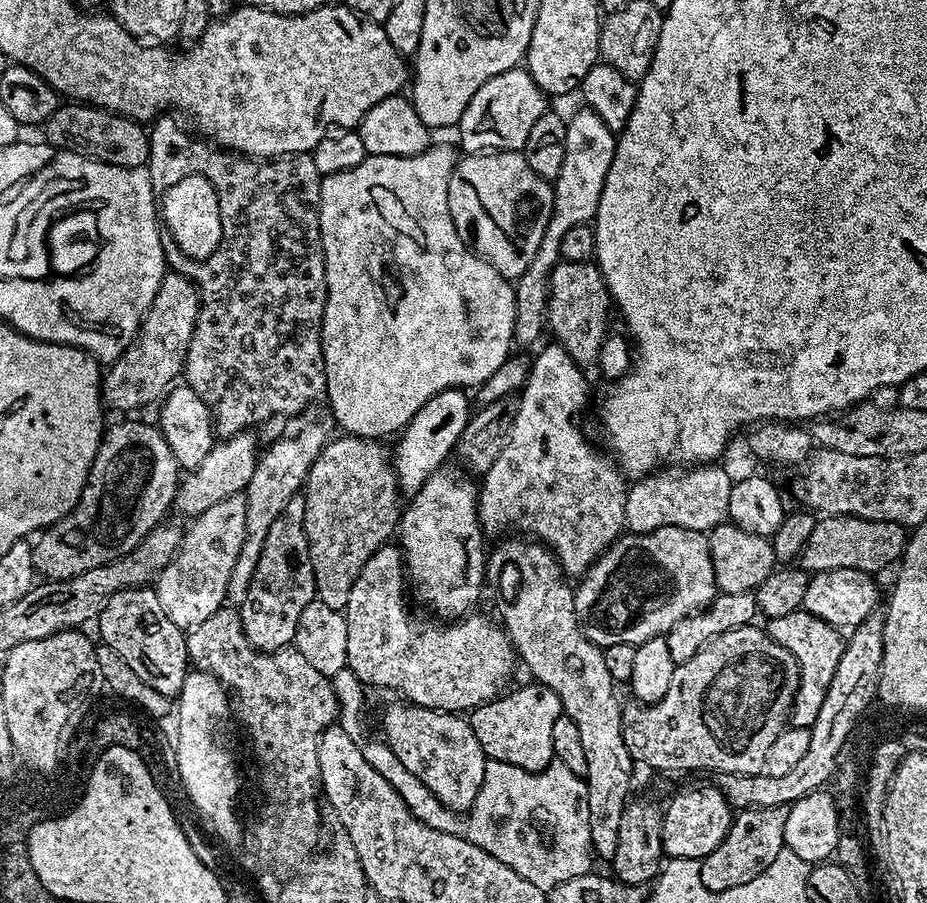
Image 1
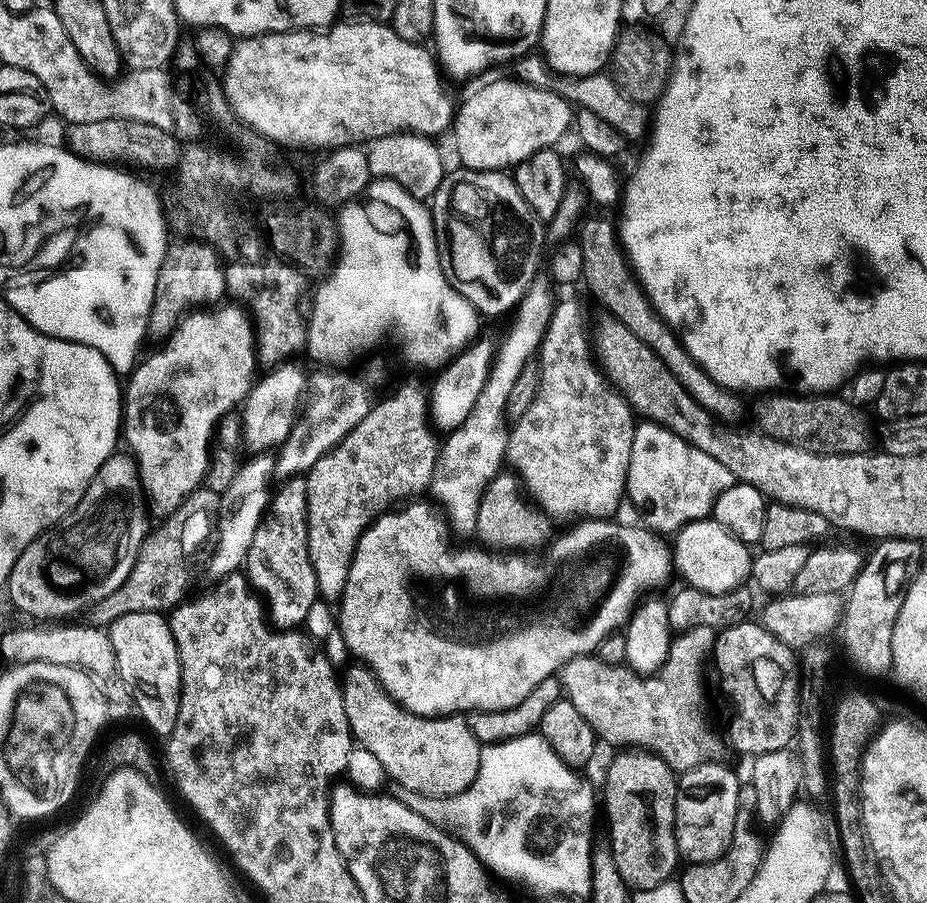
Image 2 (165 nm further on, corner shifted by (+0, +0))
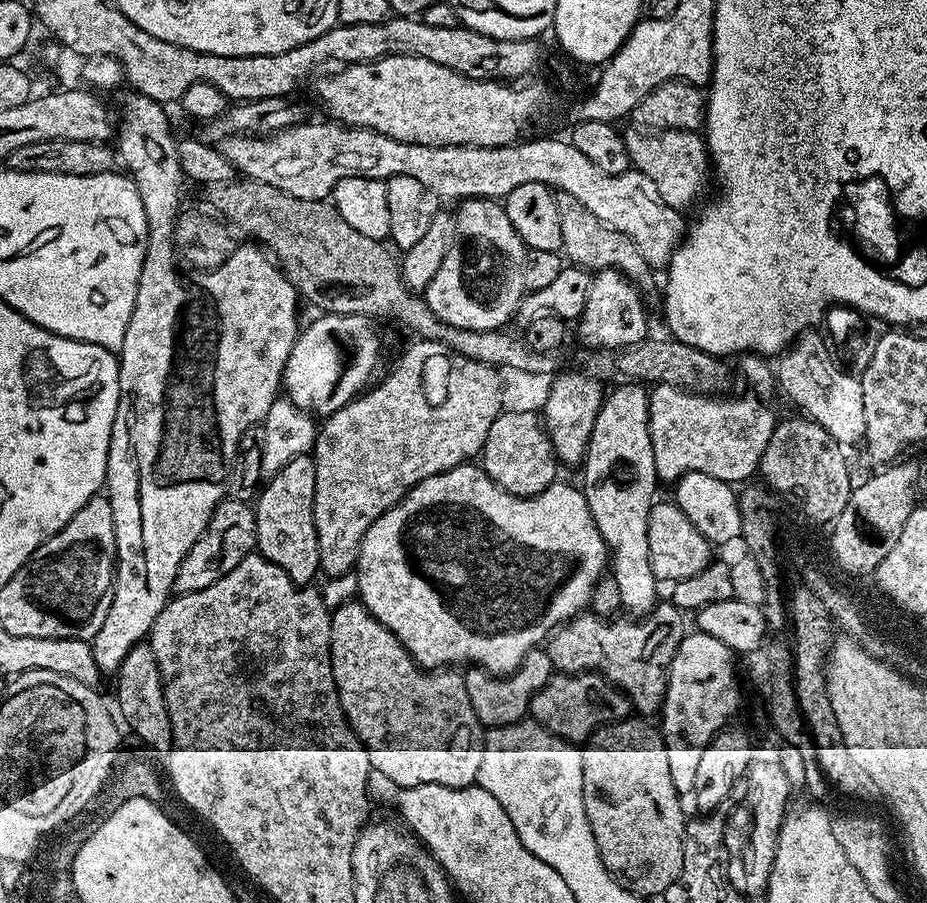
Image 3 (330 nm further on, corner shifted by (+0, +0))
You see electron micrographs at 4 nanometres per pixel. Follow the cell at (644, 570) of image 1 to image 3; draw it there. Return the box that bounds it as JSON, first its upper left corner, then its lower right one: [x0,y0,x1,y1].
[354,462,610,676]

